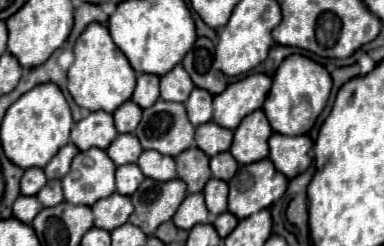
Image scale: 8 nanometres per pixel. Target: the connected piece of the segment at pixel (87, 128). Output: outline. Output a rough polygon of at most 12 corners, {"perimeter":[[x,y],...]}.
{"perimeter":[[105,111],[73,125],[79,151],[107,149],[119,133]]}

